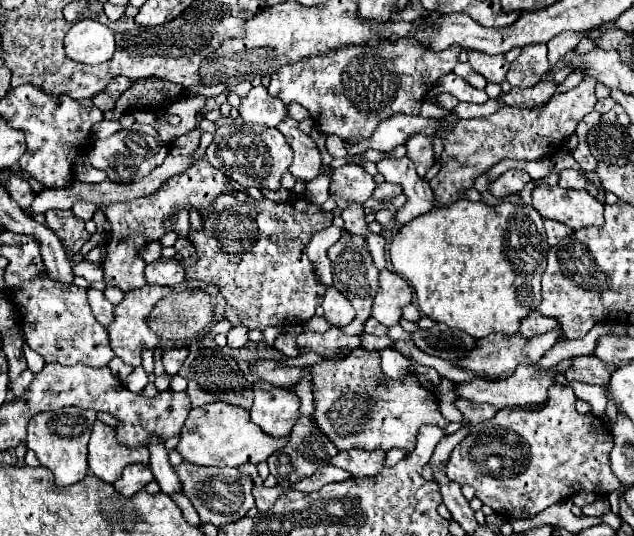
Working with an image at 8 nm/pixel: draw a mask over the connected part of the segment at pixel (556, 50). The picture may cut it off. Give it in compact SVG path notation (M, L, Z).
M597 27L597 29L586 32L567 31L559 33L557 37L553 37L553 39L547 43L547 47L549 47L549 65L553 67L559 59L563 59L584 37L589 37L593 41L599 41L599 39L601 39L601 29Z

